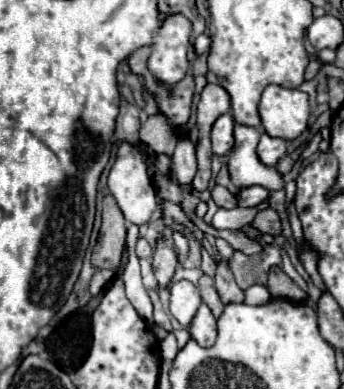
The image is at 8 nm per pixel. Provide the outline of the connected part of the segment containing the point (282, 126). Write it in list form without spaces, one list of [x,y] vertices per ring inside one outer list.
[[[270,85],[262,93],[258,111],[262,127],[270,137],[292,141],[300,137],[308,127],[308,93],[300,89],[284,89],[278,85]]]

